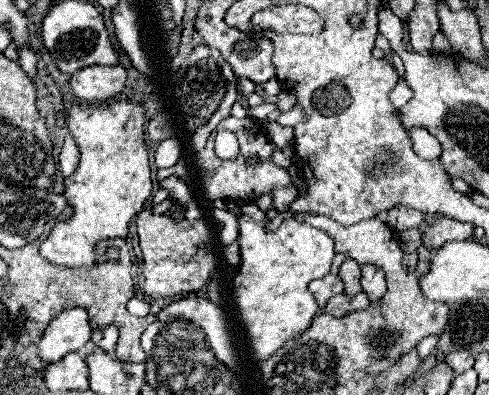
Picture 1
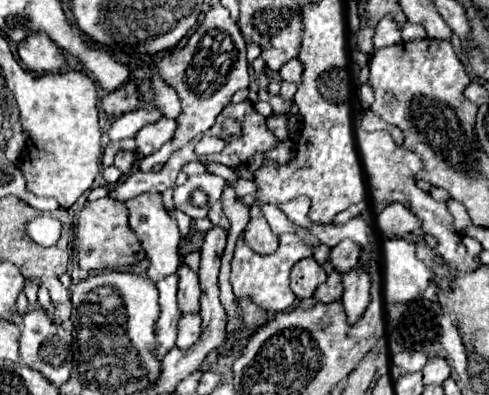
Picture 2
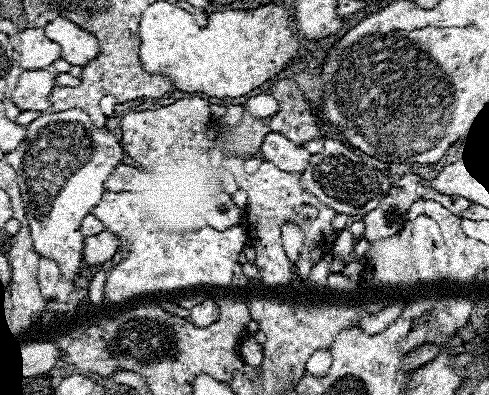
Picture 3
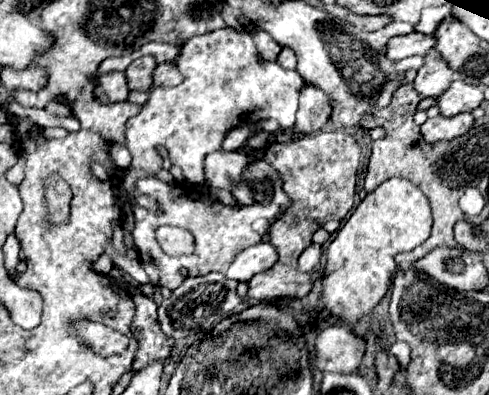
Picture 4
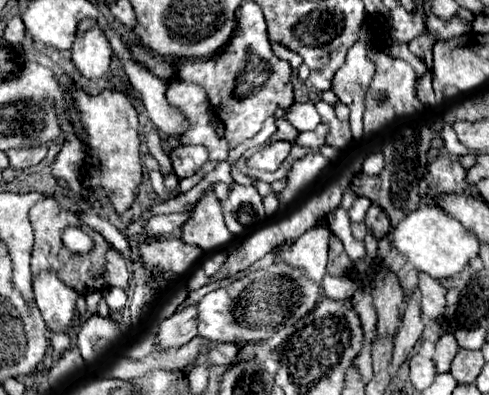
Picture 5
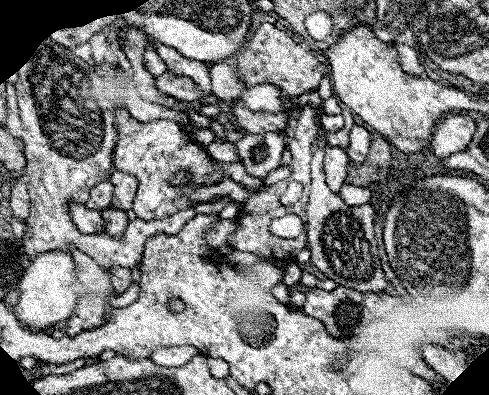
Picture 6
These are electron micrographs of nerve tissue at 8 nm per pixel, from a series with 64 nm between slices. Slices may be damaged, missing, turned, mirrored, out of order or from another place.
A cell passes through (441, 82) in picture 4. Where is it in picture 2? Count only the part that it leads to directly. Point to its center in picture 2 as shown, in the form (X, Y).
(47, 347)

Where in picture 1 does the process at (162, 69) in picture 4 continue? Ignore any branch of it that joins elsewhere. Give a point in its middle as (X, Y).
(330, 286)

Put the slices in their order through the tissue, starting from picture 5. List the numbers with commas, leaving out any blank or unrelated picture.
5, 2, 6, 1, 3, 4

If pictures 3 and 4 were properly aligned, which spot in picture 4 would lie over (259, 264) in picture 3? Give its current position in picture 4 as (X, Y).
(164, 187)

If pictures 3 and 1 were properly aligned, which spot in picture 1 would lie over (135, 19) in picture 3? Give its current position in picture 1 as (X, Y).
(51, 276)

